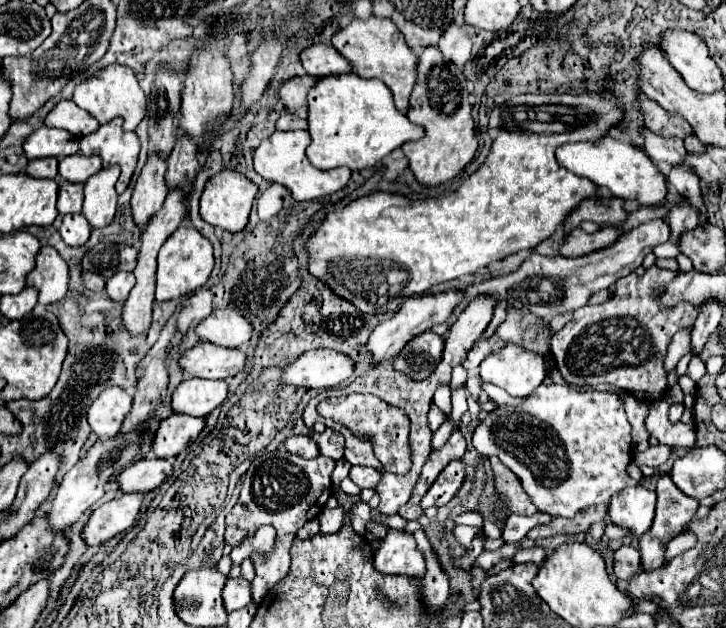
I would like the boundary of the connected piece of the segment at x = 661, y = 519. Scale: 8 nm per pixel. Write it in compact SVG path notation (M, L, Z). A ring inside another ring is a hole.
M662 474L658 478L658 486L656 486L656 494L658 494L658 504L656 504L656 516L654 516L654 522L650 526L650 530L646 534L642 534L640 538L640 554L642 554L642 564L646 570L656 570L662 566L662 560L664 560L664 550L666 550L666 544L680 532L684 532L686 524L694 518L700 502L694 500L694 498L686 498L686 494L682 494L670 474Z

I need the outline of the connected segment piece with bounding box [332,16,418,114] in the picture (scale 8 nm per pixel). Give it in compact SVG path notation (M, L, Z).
M370 16L366 20L352 18L348 26L340 28L332 36L332 46L350 62L354 74L358 74L362 78L378 78L378 80L382 80L390 88L396 108L402 114L408 112L410 92L412 92L412 88L416 84L418 58L406 46L406 42L404 42L402 34L398 32L398 28L394 26L394 22L390 22L386 18L376 18L376 16Z

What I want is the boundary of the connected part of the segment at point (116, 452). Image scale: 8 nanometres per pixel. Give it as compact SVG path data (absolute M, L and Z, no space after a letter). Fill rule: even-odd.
M144 428L134 430L132 434L118 434L112 440L106 442L96 442L88 454L84 458L78 460L78 464L64 474L58 490L56 490L56 498L52 500L50 510L46 512L46 520L50 522L50 528L54 532L64 532L66 528L70 528L88 508L94 506L94 502L98 502L104 496L104 484L110 480L110 476L116 476L118 470L126 468L134 456L140 452L140 442L144 438Z

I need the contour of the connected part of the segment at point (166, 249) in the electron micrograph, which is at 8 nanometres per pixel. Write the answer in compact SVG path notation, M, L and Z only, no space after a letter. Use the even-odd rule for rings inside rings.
M182 224L160 248L158 254L158 286L156 300L166 302L174 298L182 298L186 294L202 288L214 268L214 250L208 238L204 238L194 226Z

